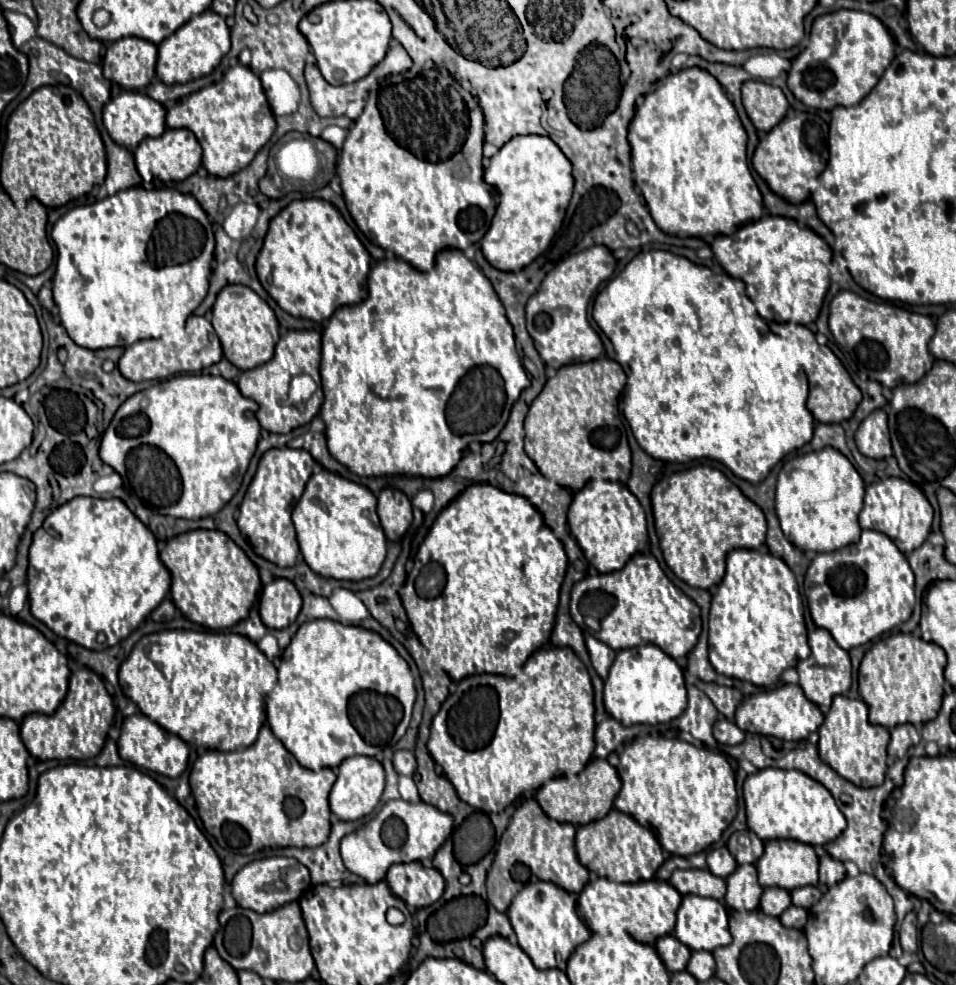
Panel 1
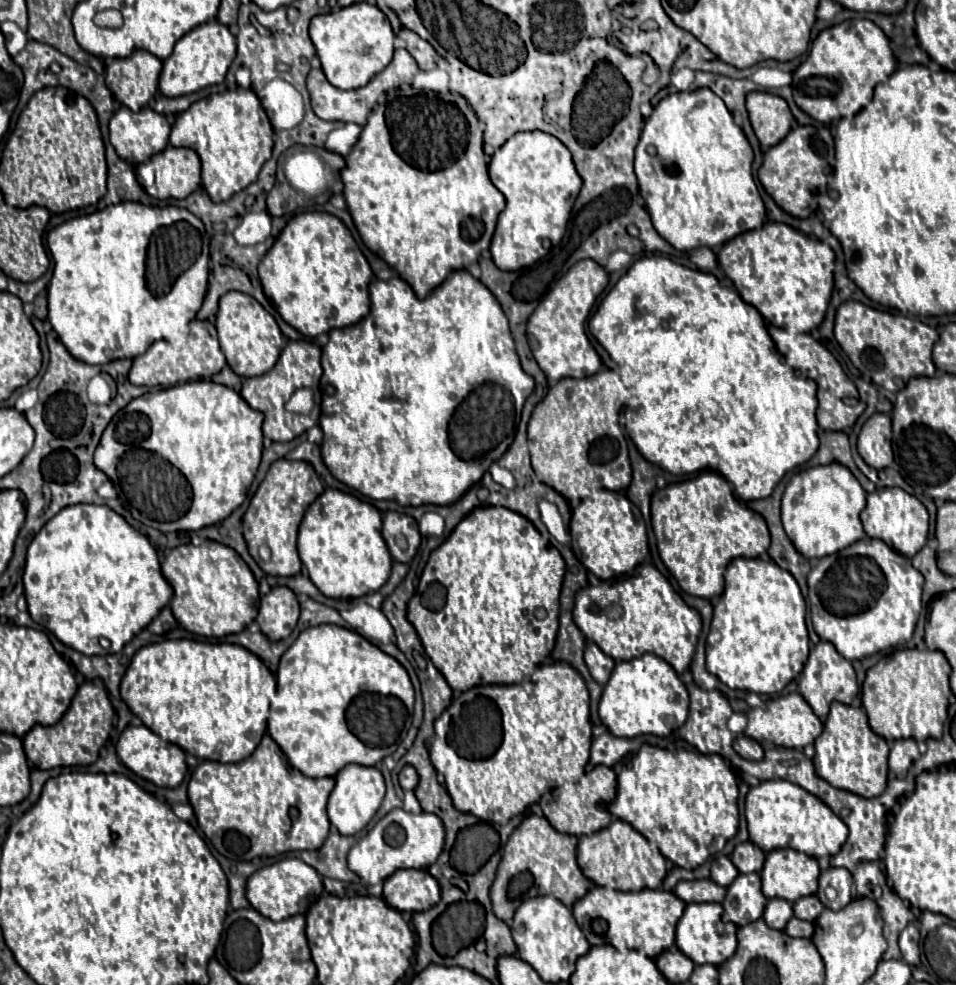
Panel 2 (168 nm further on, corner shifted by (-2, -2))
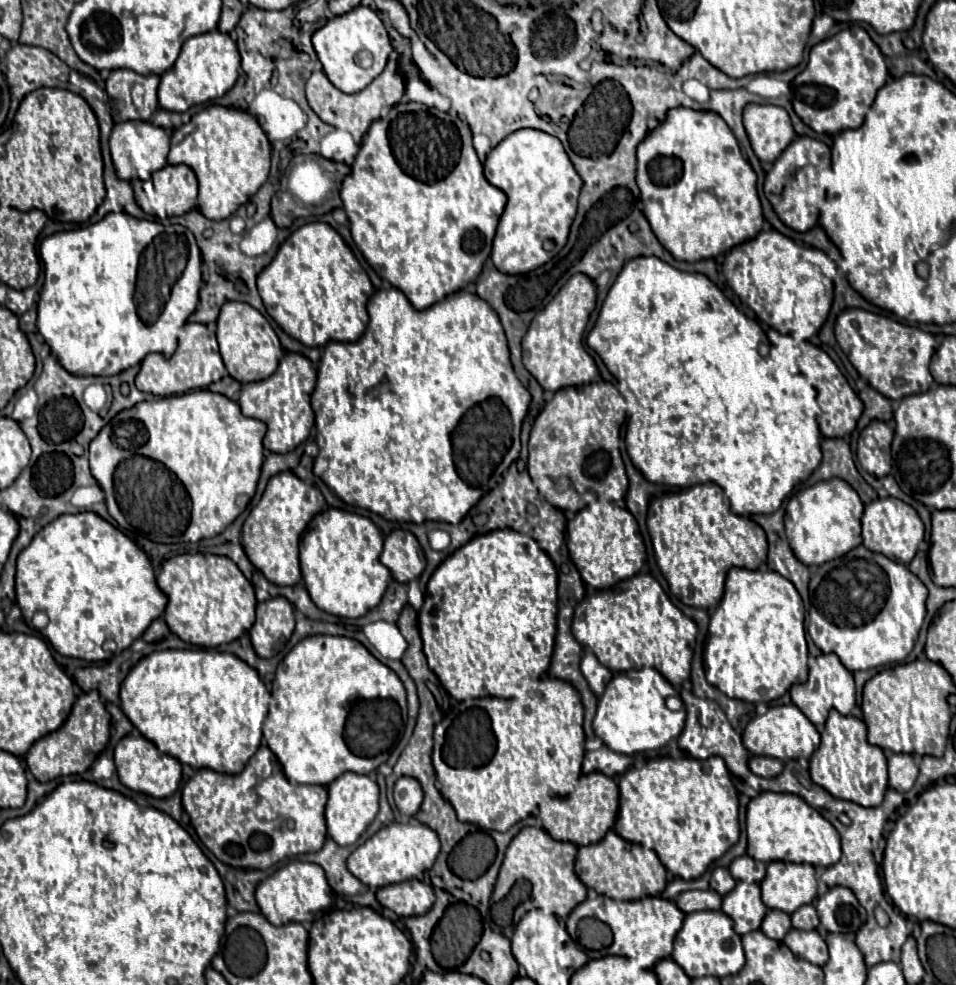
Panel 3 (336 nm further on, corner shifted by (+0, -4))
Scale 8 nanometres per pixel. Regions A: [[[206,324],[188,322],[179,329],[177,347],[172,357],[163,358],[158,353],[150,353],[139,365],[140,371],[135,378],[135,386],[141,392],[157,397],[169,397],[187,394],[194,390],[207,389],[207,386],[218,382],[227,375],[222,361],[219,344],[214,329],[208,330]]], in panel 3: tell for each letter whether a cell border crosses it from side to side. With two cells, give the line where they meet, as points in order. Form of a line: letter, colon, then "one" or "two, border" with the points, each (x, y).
A: one

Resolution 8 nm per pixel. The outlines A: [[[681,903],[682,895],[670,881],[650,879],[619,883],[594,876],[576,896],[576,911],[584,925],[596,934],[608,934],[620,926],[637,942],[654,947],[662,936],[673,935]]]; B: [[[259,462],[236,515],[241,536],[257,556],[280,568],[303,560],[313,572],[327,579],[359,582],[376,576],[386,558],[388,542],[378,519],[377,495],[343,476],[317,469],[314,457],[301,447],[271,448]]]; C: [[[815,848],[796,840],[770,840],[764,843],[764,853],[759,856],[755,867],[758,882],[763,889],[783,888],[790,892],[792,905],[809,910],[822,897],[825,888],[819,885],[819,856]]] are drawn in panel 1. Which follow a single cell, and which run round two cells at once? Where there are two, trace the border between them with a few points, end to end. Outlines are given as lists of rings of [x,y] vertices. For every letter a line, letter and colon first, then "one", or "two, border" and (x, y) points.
A: one
B: two, border (317, 469), (307, 479), (304, 489), (290, 514), (301, 559)
C: two, border (818, 885), (802, 885), (789, 891)

